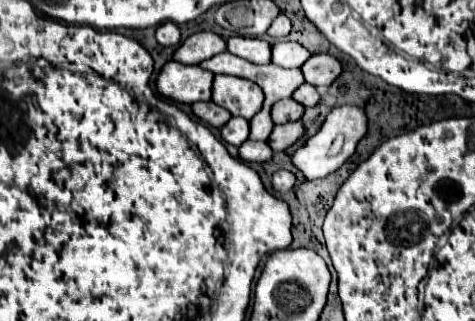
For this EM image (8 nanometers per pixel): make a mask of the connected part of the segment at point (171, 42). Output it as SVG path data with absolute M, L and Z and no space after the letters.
M164 22L156 30L156 40L162 46L178 46L178 42L180 42L180 30L178 30L178 26L174 22Z

